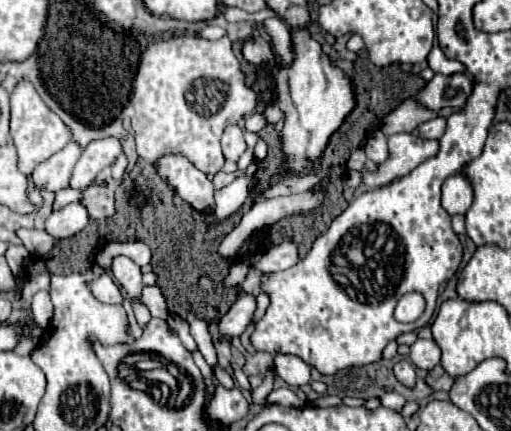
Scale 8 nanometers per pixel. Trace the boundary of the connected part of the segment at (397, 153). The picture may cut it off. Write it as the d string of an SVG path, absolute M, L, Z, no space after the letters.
M393 134L391 136L391 156L377 166L377 170L363 168L363 184L369 188L379 188L389 184L397 176L405 176L411 168L419 166L427 158L435 156L439 150L437 140L421 140L413 134Z

